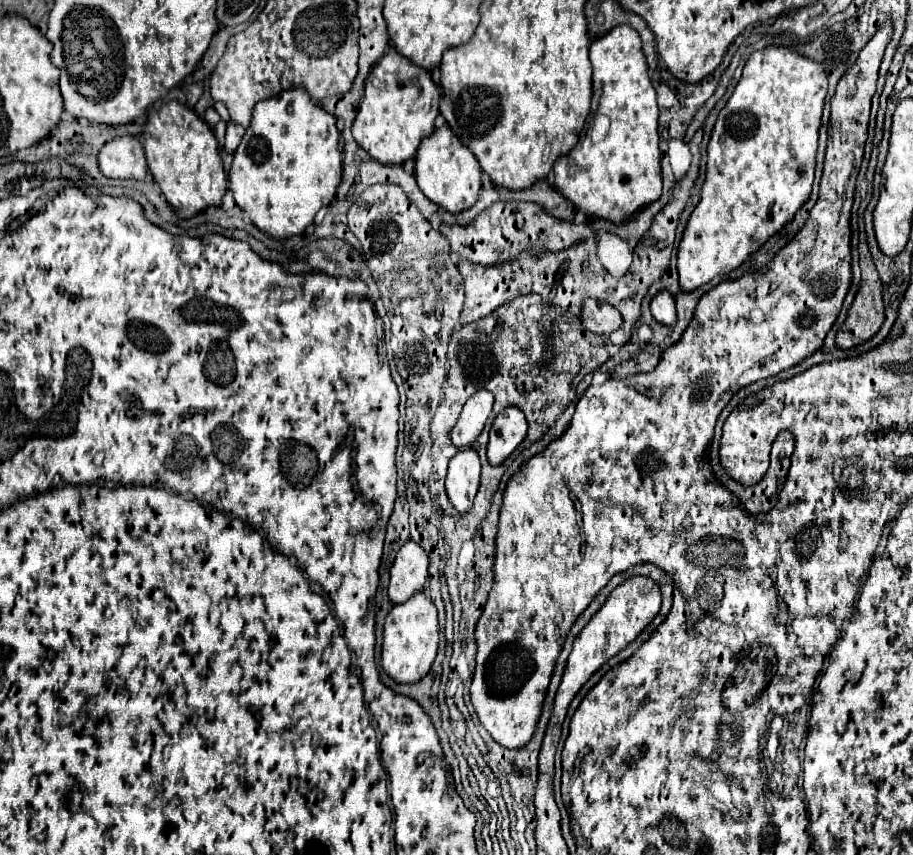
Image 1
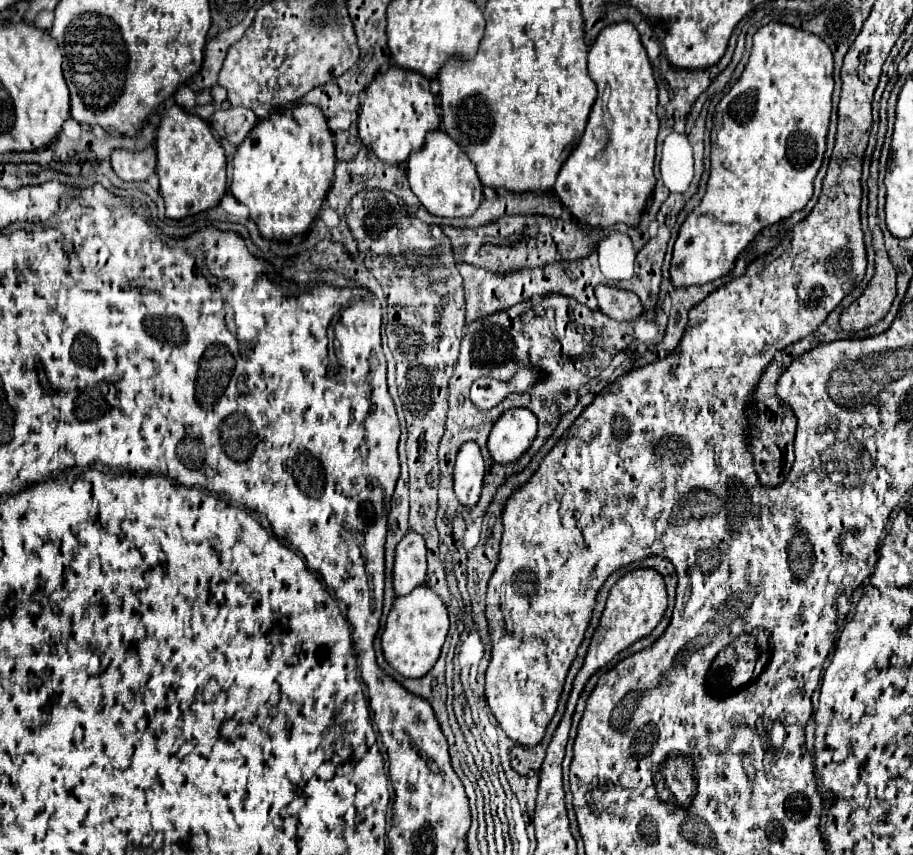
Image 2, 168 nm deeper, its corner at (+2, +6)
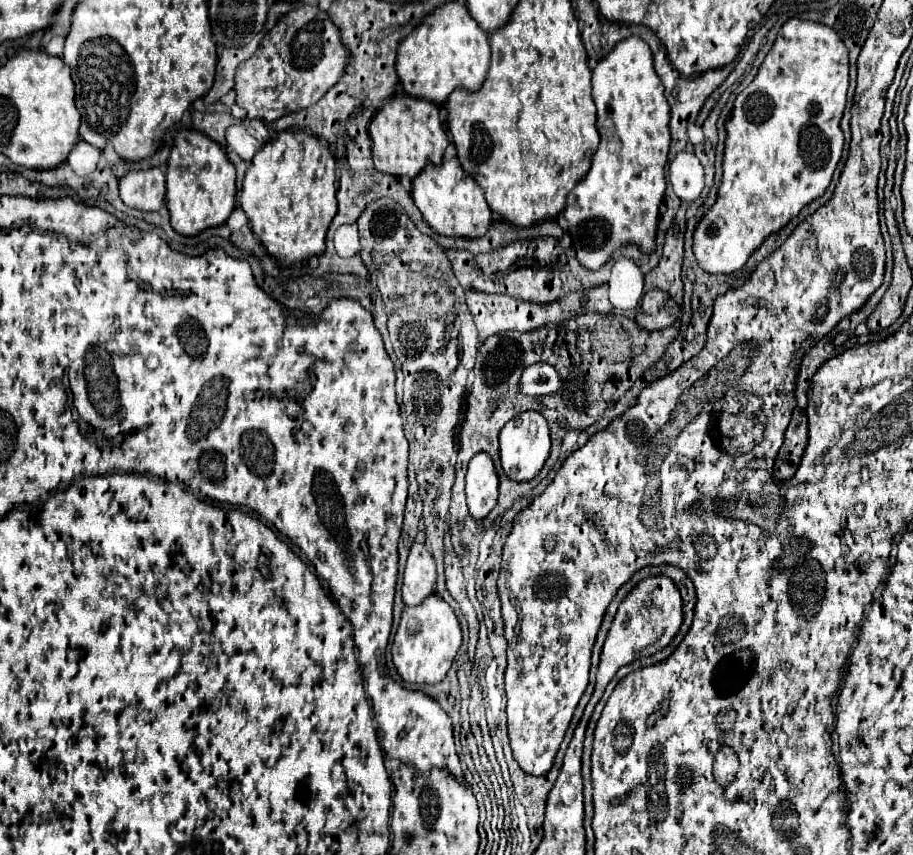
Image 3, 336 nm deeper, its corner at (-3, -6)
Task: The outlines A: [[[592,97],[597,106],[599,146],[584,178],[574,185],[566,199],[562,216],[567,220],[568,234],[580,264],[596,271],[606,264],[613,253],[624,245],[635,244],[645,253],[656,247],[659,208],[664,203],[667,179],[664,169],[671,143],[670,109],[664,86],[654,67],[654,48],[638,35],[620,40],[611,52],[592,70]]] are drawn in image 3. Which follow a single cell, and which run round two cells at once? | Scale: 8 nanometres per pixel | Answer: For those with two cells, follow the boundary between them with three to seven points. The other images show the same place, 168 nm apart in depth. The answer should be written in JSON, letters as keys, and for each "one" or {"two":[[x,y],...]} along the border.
{"A":"one"}

